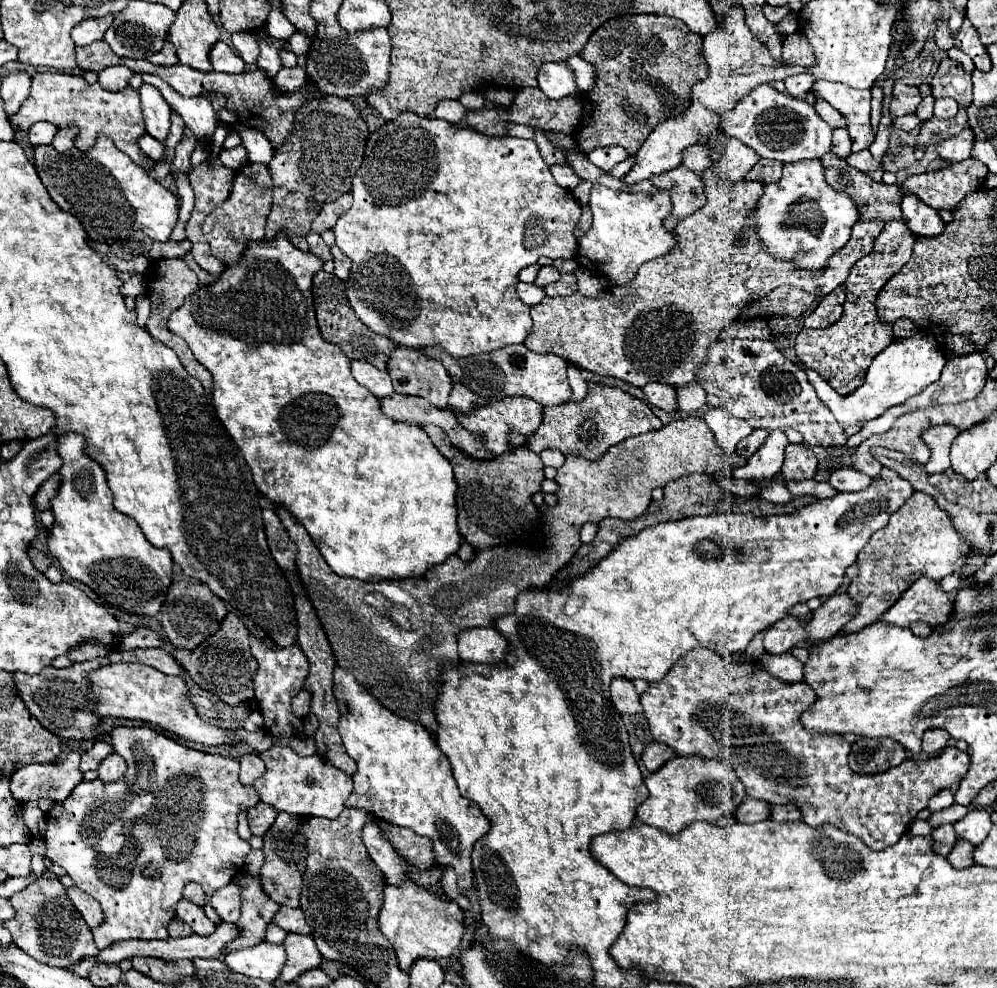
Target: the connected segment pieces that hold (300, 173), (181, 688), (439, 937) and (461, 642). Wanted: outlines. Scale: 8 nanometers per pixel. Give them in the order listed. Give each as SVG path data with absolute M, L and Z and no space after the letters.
M319 96L305 100L295 112L291 134L275 148L273 160L267 166L273 178L273 208L267 218L265 238L273 238L279 230L285 230L291 242L307 252L309 244L305 236L311 230L311 222L317 218L323 204L351 190L349 178L355 176L363 162L367 138L369 128L365 120L347 98Z
M109 664L103 668L97 668L89 674L91 678L91 692L97 704L97 714L101 718L131 718L131 720L143 720L161 726L163 730L175 732L185 740L207 744L207 746L239 746L241 738L231 736L231 730L217 728L213 724L203 722L193 704L185 698L187 686L179 676L167 676L151 666L145 664Z
M407 880L403 886L387 886L385 902L379 912L379 930L395 948L399 968L409 972L413 962L419 958L449 958L461 948L465 934L465 912L451 900L441 900L441 896Z
M491 626L469 628L457 634L457 648L461 660L495 664L507 654L507 640Z

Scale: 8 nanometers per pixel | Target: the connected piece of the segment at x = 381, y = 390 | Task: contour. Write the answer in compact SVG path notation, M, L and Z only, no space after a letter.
M353 360L351 370L353 370L353 376L365 388L369 388L377 398L393 394L393 384L391 384L391 378L389 378L389 374L385 370L377 370L369 362L361 362L361 360Z

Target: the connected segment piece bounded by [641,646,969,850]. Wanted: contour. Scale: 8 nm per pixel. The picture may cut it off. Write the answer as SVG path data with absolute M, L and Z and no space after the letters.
M693 648L681 656L661 682L651 682L649 690L641 694L641 706L649 722L655 742L673 748L679 756L703 754L705 758L719 758L735 770L743 782L749 798L759 798L771 804L795 804L803 814L807 826L831 824L843 832L859 836L869 848L881 850L893 846L915 820L917 812L927 808L931 796L939 790L961 782L969 766L969 756L955 746L945 748L939 756L927 760L905 760L899 766L875 774L859 776L847 764L849 742L837 734L811 734L799 722L799 714L815 702L815 692L805 682L787 684L763 670L759 660L733 662L711 648Z

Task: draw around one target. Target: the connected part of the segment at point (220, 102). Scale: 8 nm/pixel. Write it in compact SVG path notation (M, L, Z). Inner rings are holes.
M205 92L205 94L201 94L201 96L205 96L205 98L213 104L213 110L215 110L215 114L217 114L217 126L221 126L221 124L223 124L223 120L219 118L219 110L223 110L223 108L225 108L227 98L225 98L223 94L219 94L219 92Z

